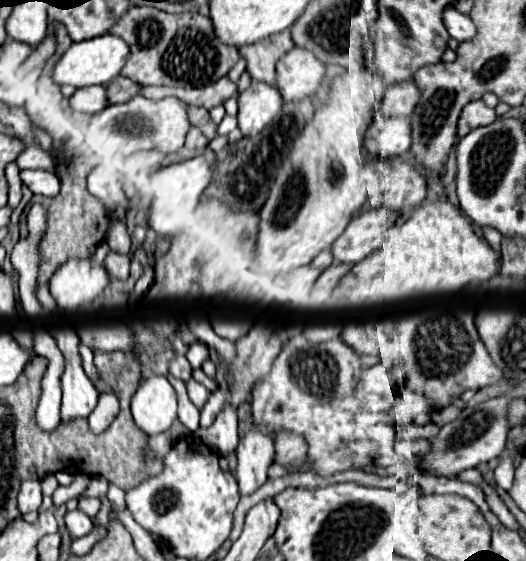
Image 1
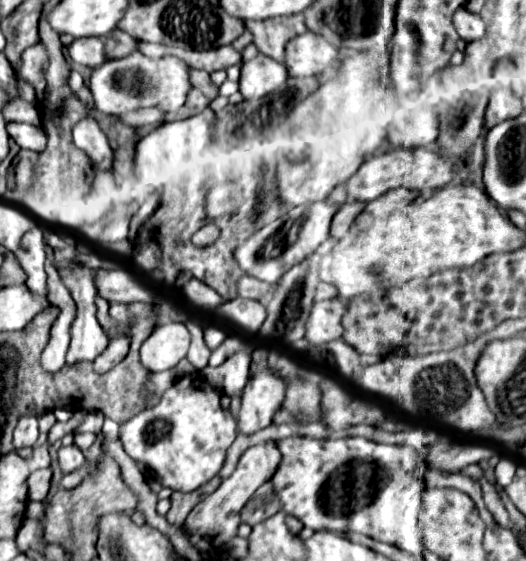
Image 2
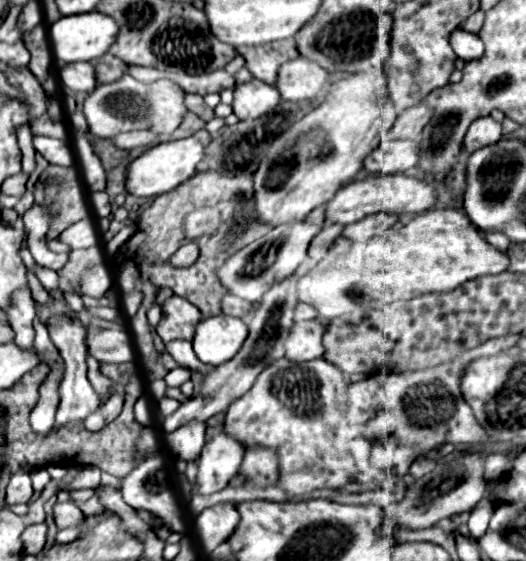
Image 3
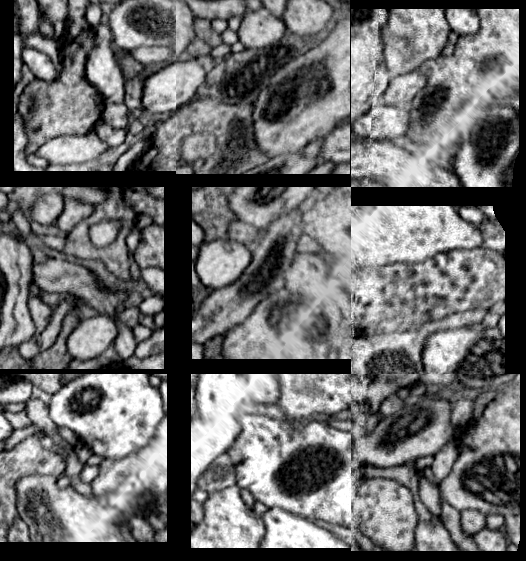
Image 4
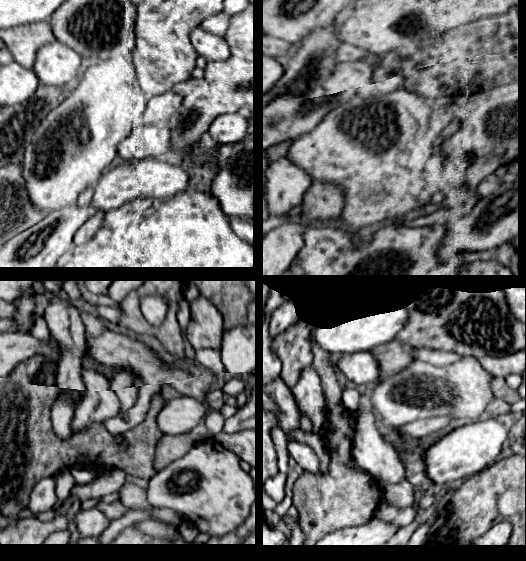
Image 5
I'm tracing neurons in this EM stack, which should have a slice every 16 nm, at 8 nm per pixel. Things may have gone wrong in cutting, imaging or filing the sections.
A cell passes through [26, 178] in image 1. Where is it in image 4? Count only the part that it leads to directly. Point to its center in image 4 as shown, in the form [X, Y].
[40, 64]

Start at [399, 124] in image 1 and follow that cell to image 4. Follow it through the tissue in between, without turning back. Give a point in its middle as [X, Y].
[383, 123]

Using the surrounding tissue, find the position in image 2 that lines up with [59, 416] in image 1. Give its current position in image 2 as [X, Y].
[66, 359]

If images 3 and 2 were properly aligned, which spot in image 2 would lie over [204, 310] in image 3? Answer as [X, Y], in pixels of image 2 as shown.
[222, 293]

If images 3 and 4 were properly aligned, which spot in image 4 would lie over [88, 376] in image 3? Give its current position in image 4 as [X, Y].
[28, 302]

